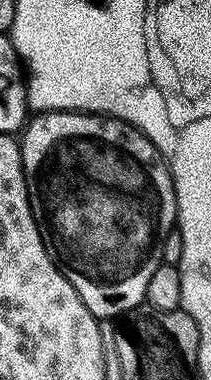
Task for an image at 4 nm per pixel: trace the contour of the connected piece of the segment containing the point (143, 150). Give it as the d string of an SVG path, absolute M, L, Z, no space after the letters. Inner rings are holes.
M39 112L32 115L22 129L19 153L23 159L23 169L28 185L39 184L39 188L30 189L29 195L32 201L39 203L40 200L43 203L41 231L47 253L55 261L61 274L65 274L65 278L71 283L73 290L77 290L81 302L85 302L87 309L96 318L119 318L122 312L132 311L131 313L134 313L146 301L149 278L153 278L153 270L157 270L157 266L163 259L163 237L165 235L163 212L171 214L175 211L175 191L171 174L167 171L167 163L163 161L162 156L153 146L153 142L149 142L149 138L144 132L137 130L131 124L126 124L123 120L118 120L116 116L100 116L89 112Z

